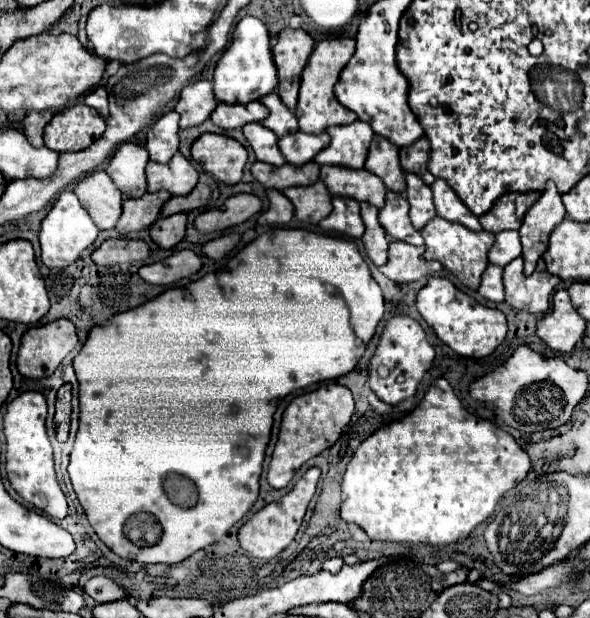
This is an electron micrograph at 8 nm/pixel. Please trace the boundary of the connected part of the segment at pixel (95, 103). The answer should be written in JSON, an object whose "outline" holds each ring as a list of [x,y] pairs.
{"outline":[[[97,86],[95,90],[87,92],[87,94],[83,96],[83,102],[85,102],[87,106],[95,108],[103,118],[109,116],[109,108],[107,108],[107,90],[105,90],[103,86]]]}

